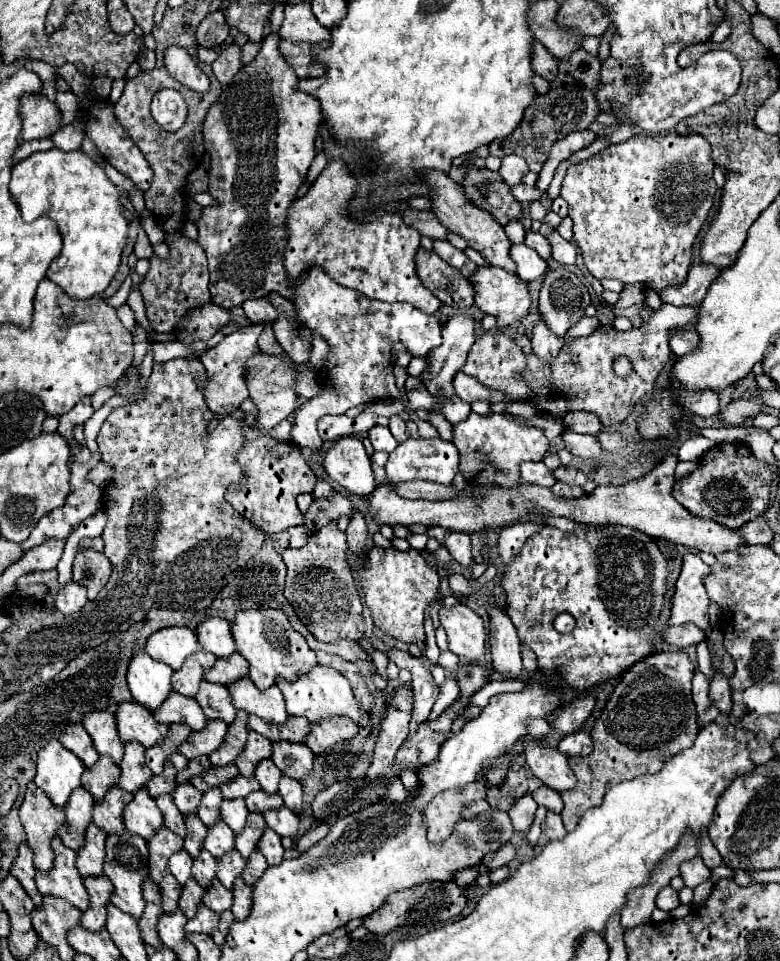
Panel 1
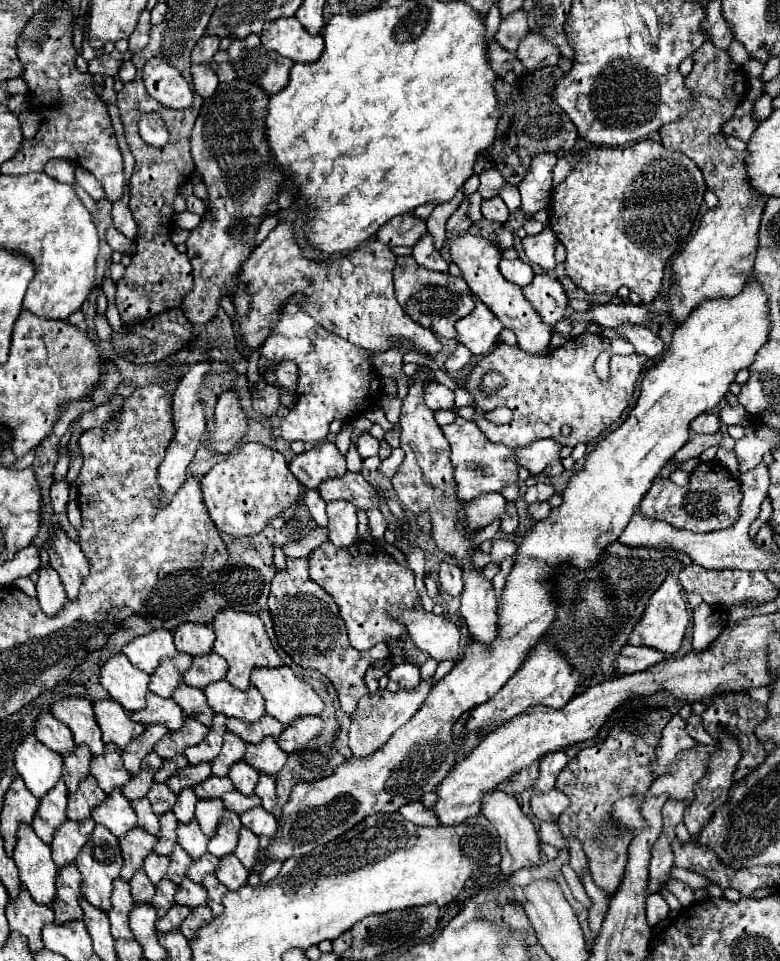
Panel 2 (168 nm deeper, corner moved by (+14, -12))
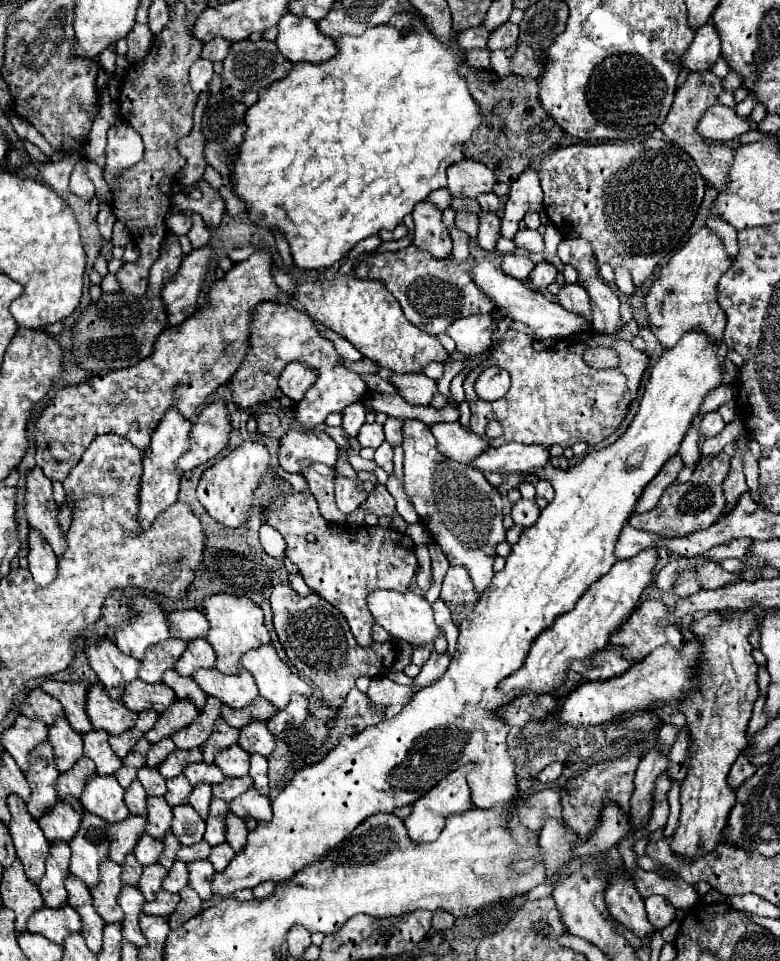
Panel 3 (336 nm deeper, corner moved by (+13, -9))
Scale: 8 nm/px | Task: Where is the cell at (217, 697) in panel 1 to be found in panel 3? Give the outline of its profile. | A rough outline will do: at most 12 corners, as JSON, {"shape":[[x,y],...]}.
{"shape":[[167,671],[163,681],[175,691],[177,699],[187,699],[199,707],[207,695],[191,677]]}

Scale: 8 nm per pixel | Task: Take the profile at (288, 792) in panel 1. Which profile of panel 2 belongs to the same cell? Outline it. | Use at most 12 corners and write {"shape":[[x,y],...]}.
{"shape":[[260,774],[256,790],[262,806],[272,812],[276,806],[274,778]]}

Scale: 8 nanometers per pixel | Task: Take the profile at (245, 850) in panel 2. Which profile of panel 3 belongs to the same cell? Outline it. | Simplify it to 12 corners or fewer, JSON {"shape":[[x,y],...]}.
{"shape":[[227,813],[227,843],[239,853],[249,831],[245,821]]}

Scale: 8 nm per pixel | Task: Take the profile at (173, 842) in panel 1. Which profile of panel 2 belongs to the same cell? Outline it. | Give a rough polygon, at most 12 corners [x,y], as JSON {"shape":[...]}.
{"shape":[[140,826],[120,840],[124,866],[120,876],[130,880],[154,850],[156,836]]}

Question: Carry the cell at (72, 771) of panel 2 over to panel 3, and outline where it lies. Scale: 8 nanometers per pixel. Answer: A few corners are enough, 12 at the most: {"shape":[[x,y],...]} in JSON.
{"shape":[[67,719],[49,727],[55,765],[69,771],[83,755],[83,737]]}

